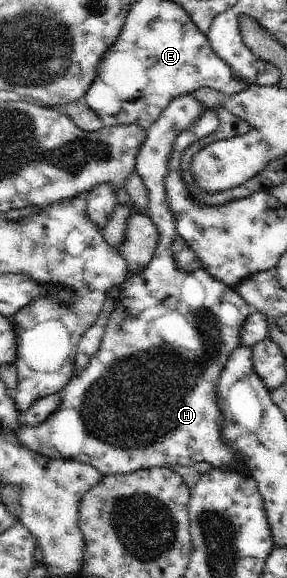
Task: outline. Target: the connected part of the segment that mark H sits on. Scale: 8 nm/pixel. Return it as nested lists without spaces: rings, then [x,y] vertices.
[[[194,94],[183,95],[177,97],[164,111],[161,113],[159,119],[151,125],[148,131],[144,147],[141,149],[136,160],[136,173],[141,176],[147,192],[149,192],[149,204],[147,216],[152,220],[152,223],[157,229],[159,235],[159,242],[155,249],[153,258],[148,267],[138,275],[135,275],[131,280],[127,280],[123,283],[119,297],[117,297],[116,305],[112,315],[107,321],[105,332],[102,338],[101,346],[99,347],[97,354],[90,360],[89,366],[79,375],[75,376],[67,383],[62,391],[57,393],[60,397],[60,407],[51,415],[48,421],[45,421],[42,425],[32,427],[20,426],[17,431],[17,439],[29,449],[29,451],[35,451],[39,455],[45,455],[45,457],[51,457],[51,459],[75,459],[81,461],[81,463],[90,464],[95,467],[97,471],[101,471],[101,475],[128,475],[141,469],[152,469],[153,467],[175,467],[180,465],[181,467],[191,467],[195,463],[207,462],[211,463],[215,468],[231,469],[232,467],[239,466],[244,469],[245,461],[243,457],[235,452],[232,448],[229,448],[222,441],[222,428],[224,427],[224,420],[218,409],[217,404],[217,383],[219,377],[222,375],[222,370],[225,368],[231,353],[240,345],[240,331],[245,324],[245,321],[249,318],[249,315],[258,312],[254,306],[249,306],[233,288],[229,288],[221,281],[214,279],[205,269],[197,269],[193,273],[186,273],[180,271],[175,264],[175,257],[171,247],[178,237],[176,231],[176,220],[168,205],[168,198],[164,183],[164,178],[168,173],[168,162],[170,159],[170,153],[174,151],[174,144],[176,138],[186,130],[192,127],[192,124],[197,123],[200,116],[206,113],[206,108],[201,101],[197,101]]]

